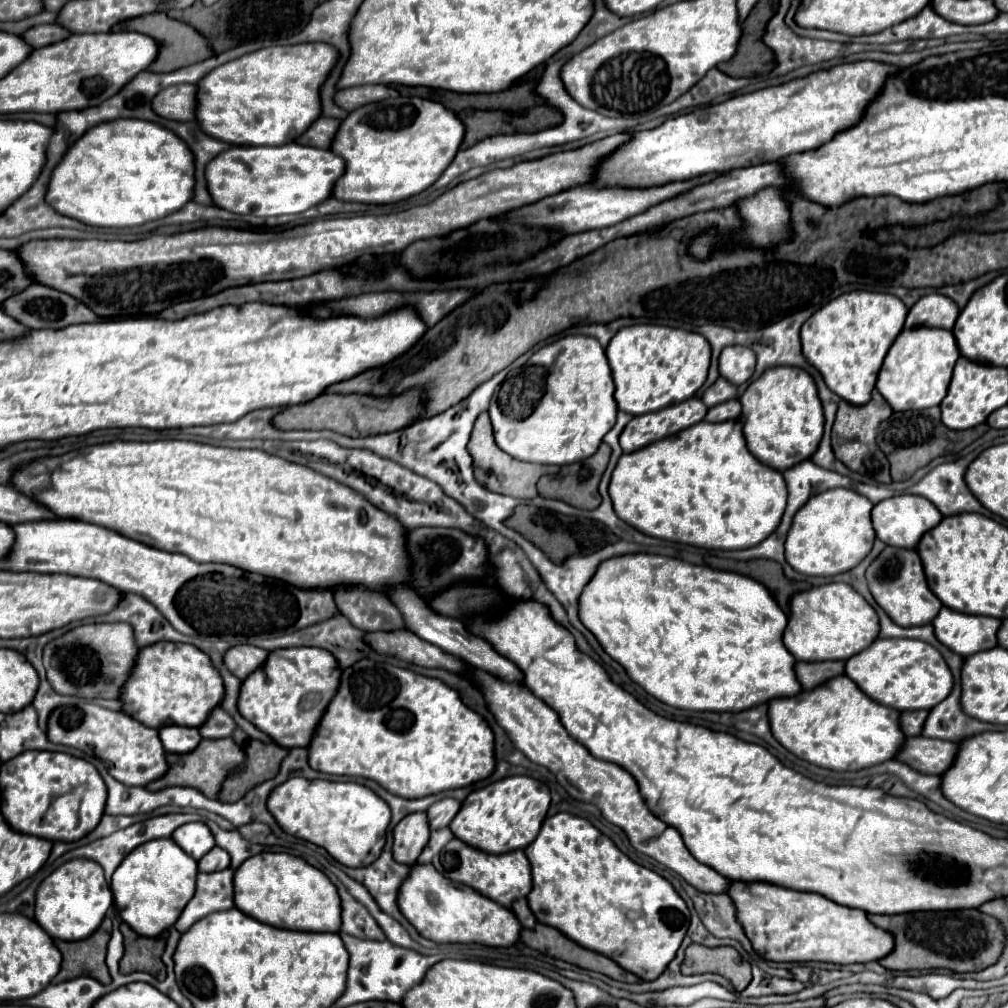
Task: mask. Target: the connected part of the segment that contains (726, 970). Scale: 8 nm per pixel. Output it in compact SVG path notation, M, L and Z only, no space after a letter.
M691 943L685 951L685 961L681 965L683 975L695 973L719 973L727 977L735 991L743 991L751 981L751 965L741 959L733 947L705 947Z

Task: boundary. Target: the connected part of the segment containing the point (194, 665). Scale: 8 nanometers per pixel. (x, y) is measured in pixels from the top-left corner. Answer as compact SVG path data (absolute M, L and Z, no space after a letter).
M165 641L139 649L139 657L119 693L123 711L147 727L199 727L207 721L211 709L219 705L223 697L223 681L203 651L187 643Z

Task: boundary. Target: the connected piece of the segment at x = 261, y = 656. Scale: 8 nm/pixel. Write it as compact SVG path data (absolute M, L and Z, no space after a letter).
M235 645L223 655L223 663L235 677L245 679L267 659L267 655L269 651L253 645Z

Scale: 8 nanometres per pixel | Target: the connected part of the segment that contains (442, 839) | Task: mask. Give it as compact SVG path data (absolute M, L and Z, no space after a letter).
M433 829L431 831L431 841L427 843L427 849L423 849L423 853L419 855L419 861L417 863L429 863L431 857L435 853L439 853L439 849L449 841L453 839L453 833L449 829Z

